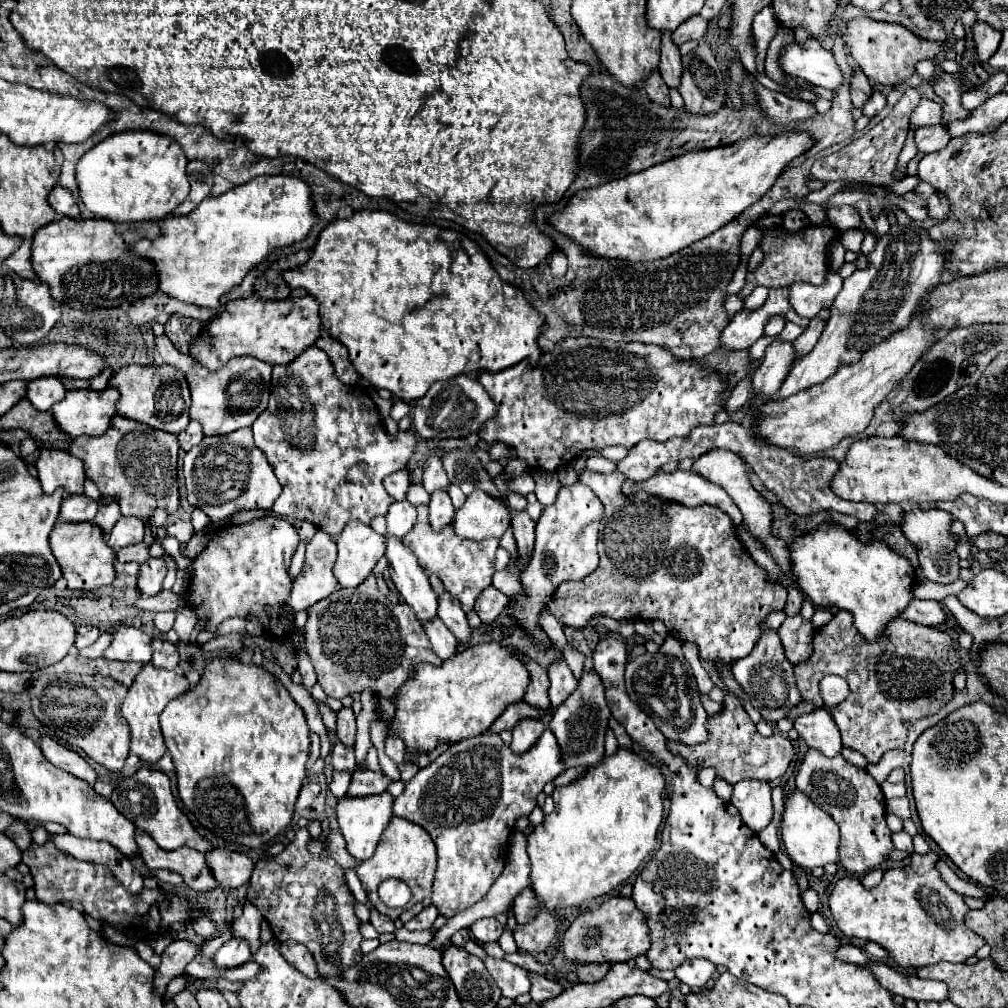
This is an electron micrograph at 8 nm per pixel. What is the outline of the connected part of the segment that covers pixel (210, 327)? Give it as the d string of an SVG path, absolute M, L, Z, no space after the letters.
M241 298L229 300L225 310L207 322L199 338L191 342L189 354L195 362L209 370L219 370L233 356L255 356L269 364L289 364L305 348L313 346L321 334L319 302L315 298L289 298L289 300L261 300Z

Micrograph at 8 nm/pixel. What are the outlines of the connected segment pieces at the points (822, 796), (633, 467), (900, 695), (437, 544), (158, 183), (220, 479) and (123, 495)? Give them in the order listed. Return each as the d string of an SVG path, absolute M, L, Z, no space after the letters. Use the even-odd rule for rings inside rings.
M809 750L799 766L795 786L803 790L817 806L833 816L841 828L839 864L851 874L865 874L867 870L885 862L893 850L891 830L885 824L885 796L879 784L867 774L867 770L849 764L841 754L827 758L817 750Z
M725 422L725 424L713 424L713 426L697 426L691 432L689 438L671 438L667 442L641 440L637 446L633 446L629 450L629 456L617 464L617 470L623 472L625 478L629 478L629 480L643 482L643 480L651 478L659 468L663 468L669 462L681 462L683 458L697 460L699 456L707 454L713 448L729 450L729 452L737 454L739 458L743 458L745 462L749 462L749 466L759 476L763 486L769 492L773 492L795 514L807 516L811 512L817 512L817 508L837 510L841 514L849 514L849 516L855 516L859 520L873 520L875 514L877 514L877 508L873 504L865 504L865 502L855 504L855 502L847 502L847 500L843 500L843 498L833 494L833 490L829 488L829 482L831 482L831 476L839 470L839 464L833 458L801 460L799 456L795 456L789 450L771 448L771 446L765 446L765 444L757 442L751 436L751 428L747 424L737 424L737 422Z
M839 610L829 624L817 628L813 634L813 654L795 666L795 684L803 702L787 714L789 720L795 720L801 714L823 708L825 704L819 694L821 678L827 674L845 678L851 690L849 696L827 710L841 730L843 746L861 752L871 764L877 764L887 750L903 748L907 738L905 722L935 714L951 700L953 674L959 668L953 648L937 652L937 638L951 638L949 634L901 618L887 624L887 638L879 638L879 642L867 642L855 630L851 614L845 610Z
M427 506L417 508L417 522L411 528L411 534L407 534L407 538L403 538L403 542L417 556L421 568L437 574L443 580L445 590L451 592L461 602L461 608L465 612L471 612L473 604L475 604L475 598L487 586L491 586L491 578L493 578L493 572L495 572L493 562L495 562L499 541L499 538L485 539L482 542L461 540L459 536L455 536L453 526L447 526L441 532L433 532L431 526L429 526L429 520L427 520Z
M151 130L115 132L79 158L75 174L79 198L97 218L111 222L163 220L189 194L185 166L187 156L181 146L165 134Z
M251 428L235 430L227 436L205 436L185 454L183 476L189 504L201 508L211 518L213 526L219 526L223 518L241 510L269 510L281 494L281 484L271 464L253 444Z
M121 414L111 418L107 434L99 438L75 438L69 446L69 452L85 462L87 476L97 484L103 496L115 498L123 516L137 516L145 522L149 522L157 508L165 508L171 514L179 506L177 450L177 436L127 420Z

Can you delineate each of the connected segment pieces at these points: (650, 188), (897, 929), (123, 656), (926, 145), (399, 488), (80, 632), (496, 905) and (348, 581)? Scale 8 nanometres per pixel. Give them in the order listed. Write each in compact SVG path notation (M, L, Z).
M791 130L779 136L751 136L733 142L731 146L717 146L711 150L695 150L679 158L671 158L659 166L651 166L639 174L629 174L627 178L607 182L603 186L587 188L577 192L563 212L557 212L551 222L553 226L585 246L587 252L603 258L621 258L621 260L659 260L671 256L689 244L717 232L731 220L739 218L745 208L755 204L779 178L785 166L805 154L813 146L813 140L807 132Z
M935 852L915 854L913 864L909 864L905 868L887 870L883 876L883 882L871 890L863 888L863 884L857 878L851 878L851 876L841 878L835 884L831 898L829 898L829 908L831 908L831 914L833 914L839 930L845 936L855 936L855 938L877 942L879 946L883 946L889 952L889 956L901 968L917 970L917 968L923 968L929 964L937 964L941 960L965 962L969 956L975 956L975 952L985 944L985 940L963 924L963 918L969 912L969 906L965 904L965 896L957 894L943 882L941 874L935 868L937 858L939 856Z
M119 628L113 630L113 644L105 650L103 658L121 660L121 662L141 662L147 664L153 656L151 636L137 628Z
M934 125L930 128L919 128L915 132L915 144L919 152L929 154L940 150L949 142L951 134L947 132L947 128L943 125Z
M399 470L391 476L385 478L385 490L395 498L395 500L405 500L407 488L411 484L411 476L407 470Z
M79 626L77 628L77 640L75 640L75 648L81 650L85 646L91 646L97 638L99 638L99 630L93 628L93 626Z
M515 830L515 832L511 834L511 842L509 842L509 850L507 850L507 864L505 864L503 874L495 880L495 884L491 886L491 890L487 892L487 896L485 896L481 902L477 902L475 906L471 906L471 908L459 912L457 916L449 918L449 920L445 922L445 926L435 932L435 938L431 940L431 946L435 946L435 948L445 946L447 942L451 942L451 936L453 936L457 930L469 928L469 926L471 926L475 920L479 920L479 918L497 916L497 914L501 914L501 912L507 912L507 908L513 904L515 896L517 896L519 892L523 892L523 888L527 888L527 884L529 884L531 864L529 864L529 856L527 856L527 852L525 852L525 846L527 846L527 844L525 844L525 832Z
M347 522L343 534L339 534L337 538L337 550L339 554L337 554L333 574L343 588L355 588L365 582L365 578L375 568L377 560L385 554L385 536L373 532L371 526L363 526L363 522Z

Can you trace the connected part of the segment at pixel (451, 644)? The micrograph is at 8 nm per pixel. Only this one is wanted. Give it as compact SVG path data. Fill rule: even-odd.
M431 618L431 622L423 622L423 630L425 630L425 634L439 658L447 660L453 654L457 654L459 642L453 636L453 632L439 618Z

